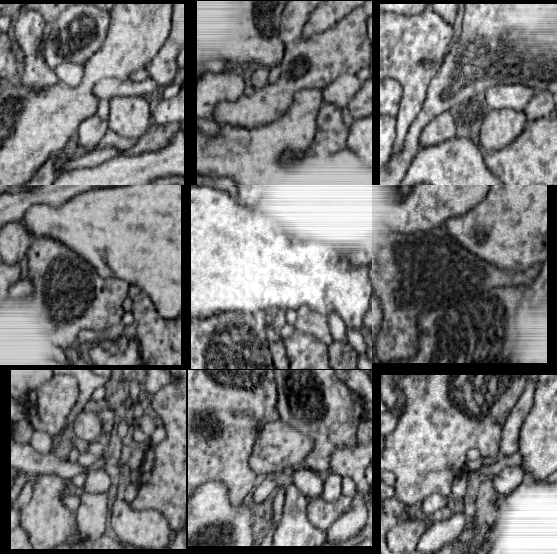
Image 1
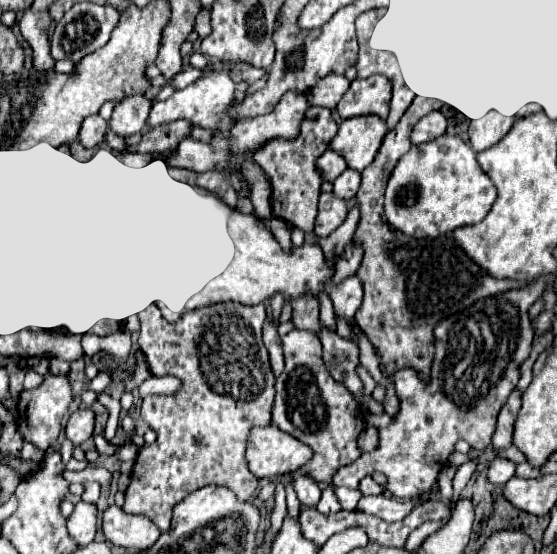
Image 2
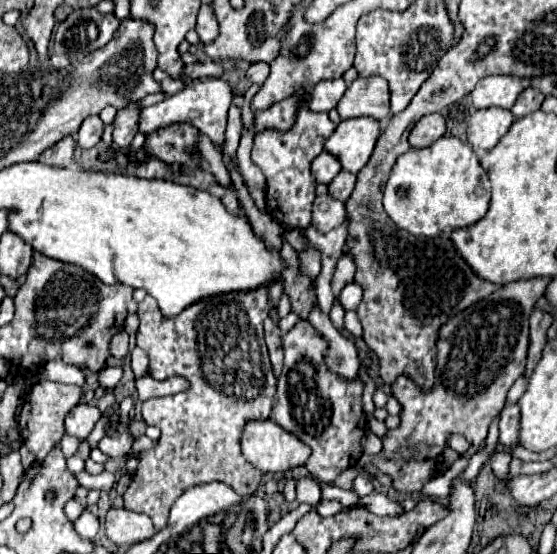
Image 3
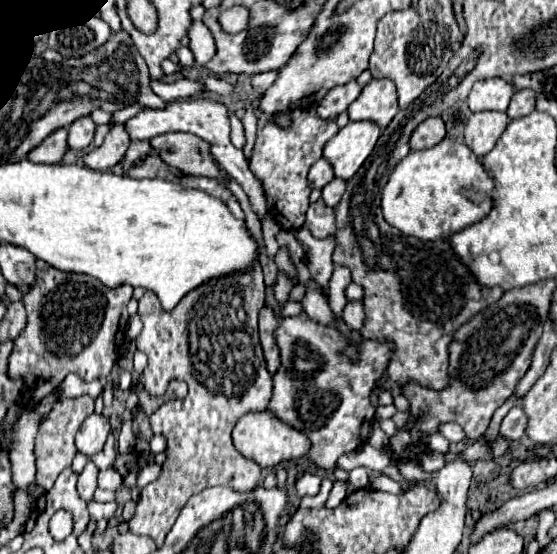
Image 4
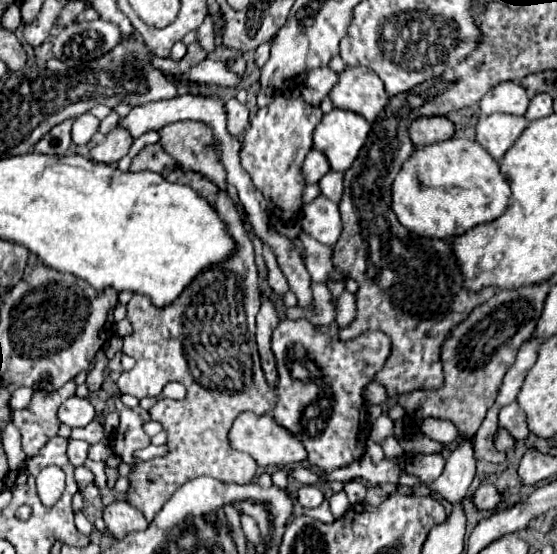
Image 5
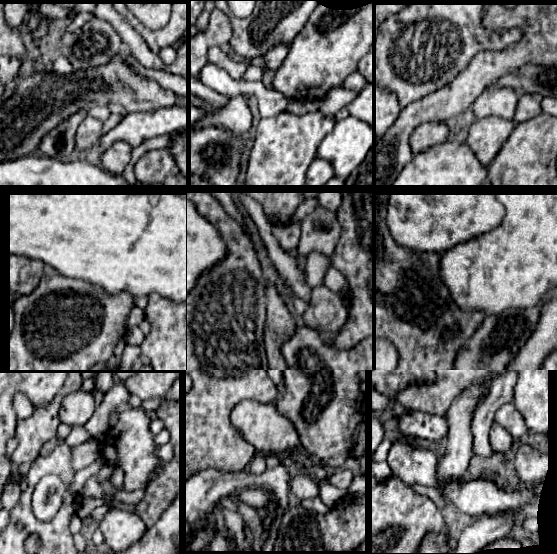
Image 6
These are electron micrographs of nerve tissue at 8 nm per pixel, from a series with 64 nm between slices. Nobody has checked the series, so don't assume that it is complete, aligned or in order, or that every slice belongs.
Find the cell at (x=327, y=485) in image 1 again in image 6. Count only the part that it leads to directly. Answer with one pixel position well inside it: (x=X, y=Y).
(x=330, y=495)

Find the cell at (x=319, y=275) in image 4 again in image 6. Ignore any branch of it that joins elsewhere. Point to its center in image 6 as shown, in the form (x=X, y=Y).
(x=315, y=273)

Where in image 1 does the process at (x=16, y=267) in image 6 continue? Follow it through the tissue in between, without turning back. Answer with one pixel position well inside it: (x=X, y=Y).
(x=12, y=243)

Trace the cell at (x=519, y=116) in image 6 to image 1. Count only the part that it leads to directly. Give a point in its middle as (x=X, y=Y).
(x=543, y=104)

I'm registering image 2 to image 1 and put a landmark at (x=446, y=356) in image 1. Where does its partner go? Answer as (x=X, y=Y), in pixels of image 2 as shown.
(x=457, y=363)

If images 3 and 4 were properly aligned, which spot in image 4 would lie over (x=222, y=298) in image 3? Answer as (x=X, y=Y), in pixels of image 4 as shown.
(x=218, y=293)

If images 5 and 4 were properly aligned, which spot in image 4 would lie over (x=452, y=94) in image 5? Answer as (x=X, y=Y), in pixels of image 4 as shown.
(x=447, y=96)

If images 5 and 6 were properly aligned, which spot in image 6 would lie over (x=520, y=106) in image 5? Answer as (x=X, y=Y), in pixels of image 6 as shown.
(x=511, y=106)

